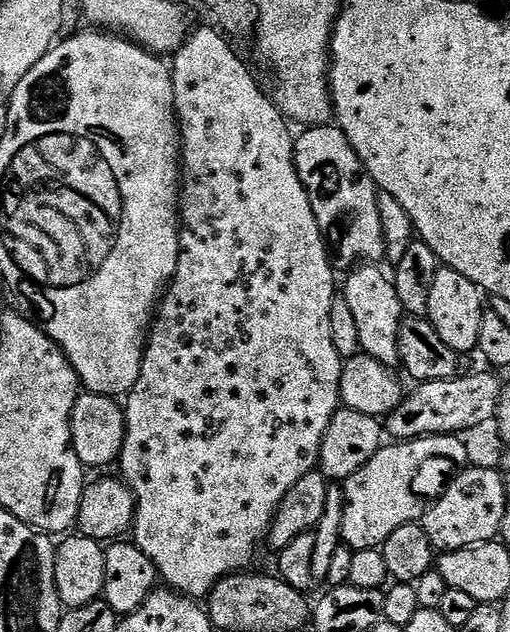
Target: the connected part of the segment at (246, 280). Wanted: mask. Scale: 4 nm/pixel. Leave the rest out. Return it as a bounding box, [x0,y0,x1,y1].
[117,28,345,599]

